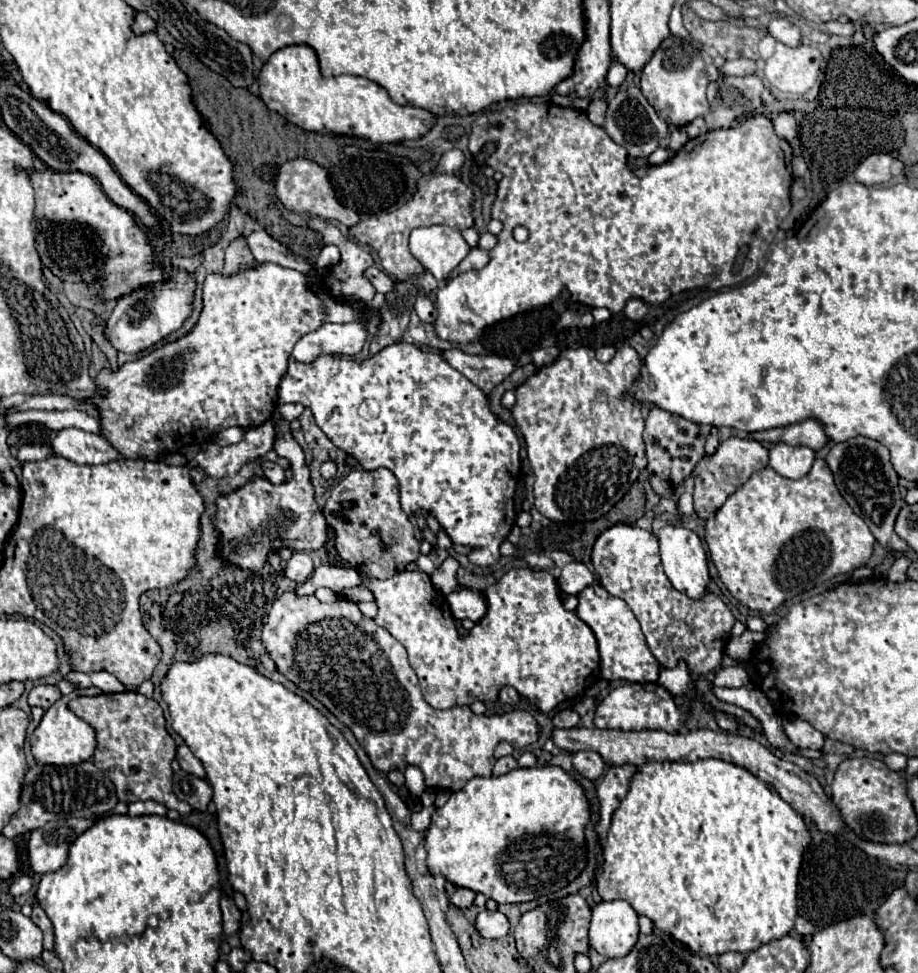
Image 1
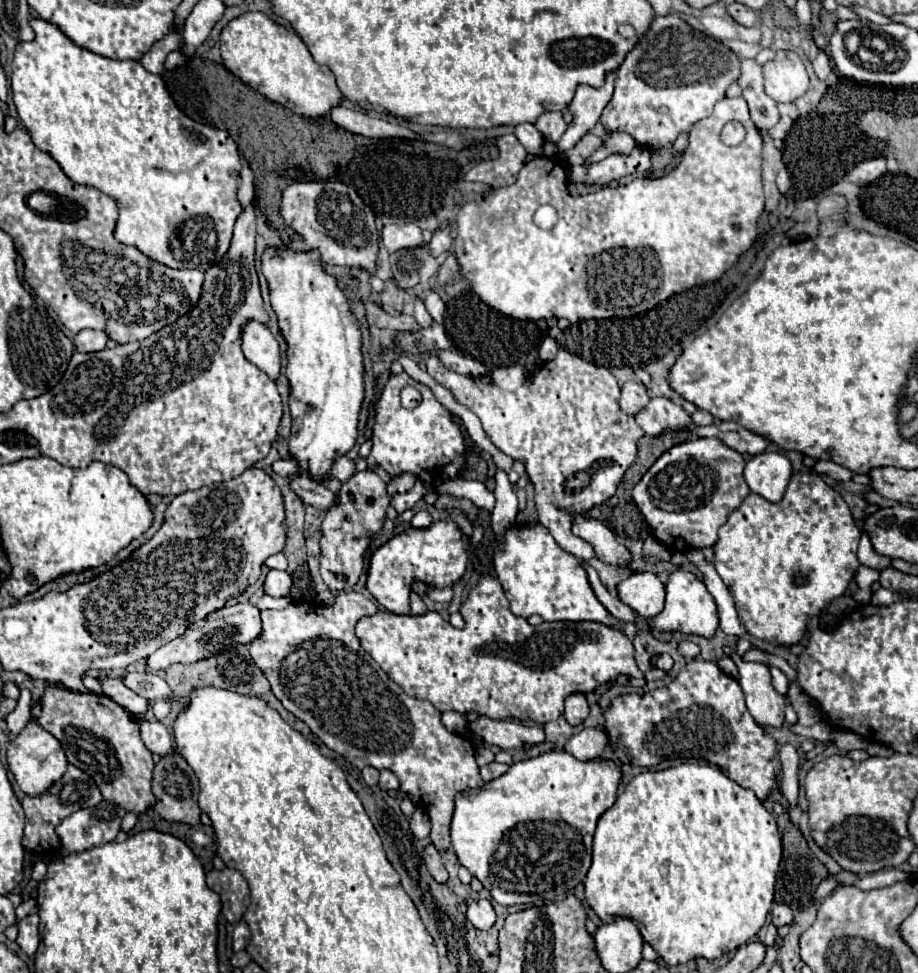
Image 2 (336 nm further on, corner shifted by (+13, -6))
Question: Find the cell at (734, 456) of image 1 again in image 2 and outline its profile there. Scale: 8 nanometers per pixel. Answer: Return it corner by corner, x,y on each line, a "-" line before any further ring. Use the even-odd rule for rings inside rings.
694,439
686,441
682,445
672,447
666,451
640,479
640,483
634,487
632,497
650,523
654,537
664,543
674,553
674,541
680,541
682,545
690,545
696,549
712,547
718,539
718,529
726,523
730,511
734,511
742,499
750,493
746,481
744,481
744,457
730,449
728,445
722,445
718,439

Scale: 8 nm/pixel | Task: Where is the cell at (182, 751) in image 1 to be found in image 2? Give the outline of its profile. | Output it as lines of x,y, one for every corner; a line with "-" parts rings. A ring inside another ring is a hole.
140,719
140,733
142,733
142,739
146,743
146,747
164,757
166,753
174,753
174,741
172,741
172,735
166,731
166,727
158,721
146,721
146,719

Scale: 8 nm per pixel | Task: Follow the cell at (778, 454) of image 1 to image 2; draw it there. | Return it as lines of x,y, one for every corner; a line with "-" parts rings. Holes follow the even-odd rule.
760,453
746,463
744,479
752,493
778,503
788,487
792,463
780,453

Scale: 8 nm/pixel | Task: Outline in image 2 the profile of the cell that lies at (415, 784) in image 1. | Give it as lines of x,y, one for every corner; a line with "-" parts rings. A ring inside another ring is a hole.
380,771
380,781
378,781
380,789
388,791
388,789
398,789
400,783
398,783
398,777
392,773
392,771

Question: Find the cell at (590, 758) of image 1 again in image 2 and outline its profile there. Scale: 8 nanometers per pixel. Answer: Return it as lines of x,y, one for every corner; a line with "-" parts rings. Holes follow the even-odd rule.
582,729
566,741
564,751
578,757
580,761
592,761
602,755
606,743
608,737
602,729

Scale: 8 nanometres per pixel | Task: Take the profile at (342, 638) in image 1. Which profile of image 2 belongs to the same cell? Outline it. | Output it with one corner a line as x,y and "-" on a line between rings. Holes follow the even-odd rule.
358,591
340,593
330,607
322,603
290,603
280,611
262,611
262,633
250,643
250,655
270,681
276,699
280,699
296,719
304,721
326,747
342,755
356,769
364,769
366,765
378,771
390,769
400,779
400,789
424,803
432,823
432,845
436,845
436,849
450,849
448,831
454,797
484,785
478,773
476,750
467,738
450,733
442,725
438,709
428,701
406,695
402,687
396,685
366,651
362,651
354,627
362,617
374,613
378,613
376,601

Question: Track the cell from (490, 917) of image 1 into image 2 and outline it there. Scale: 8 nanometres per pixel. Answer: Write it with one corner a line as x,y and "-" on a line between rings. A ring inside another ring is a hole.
488,899
474,901
474,903
468,907
466,915
468,915
468,921
470,921
476,929
490,929
490,927
494,925
494,921
496,921
496,913
494,913
494,909
492,909
492,905
490,905

